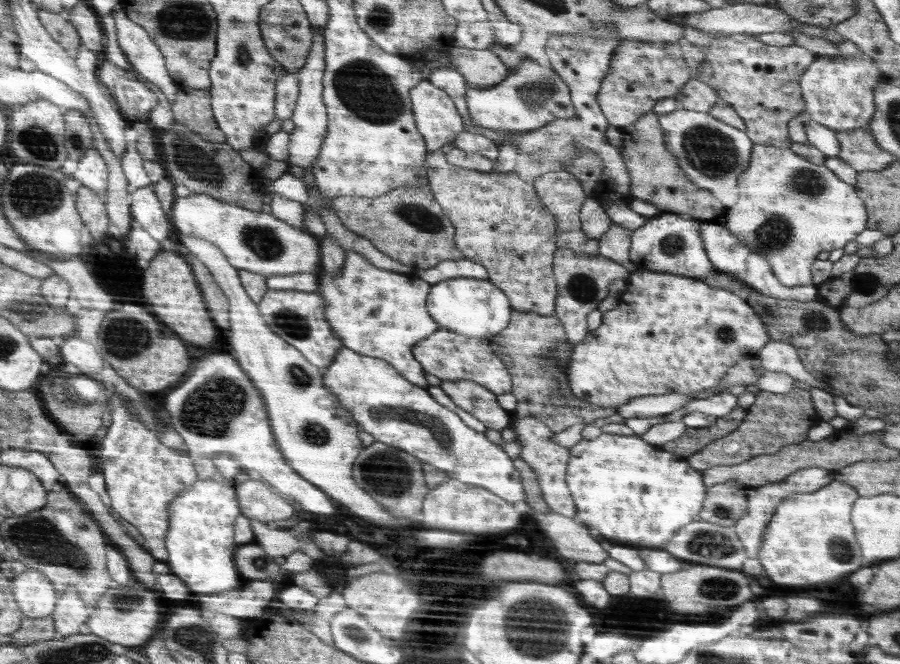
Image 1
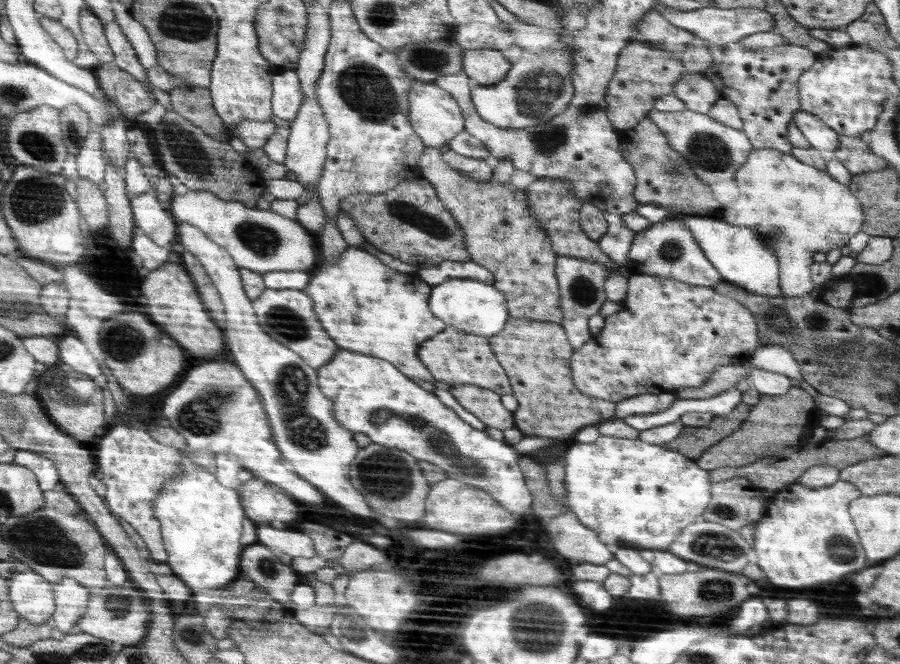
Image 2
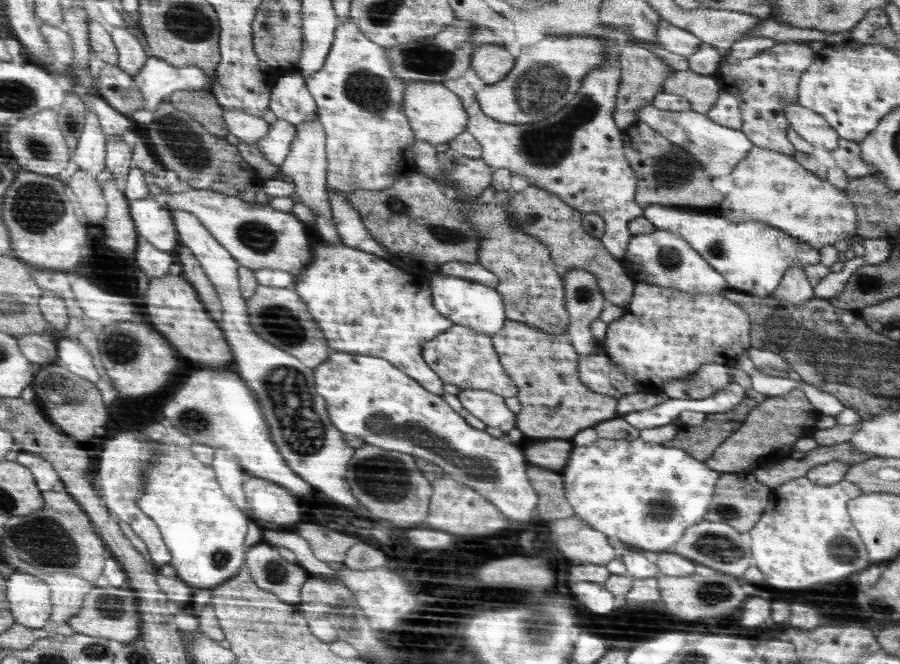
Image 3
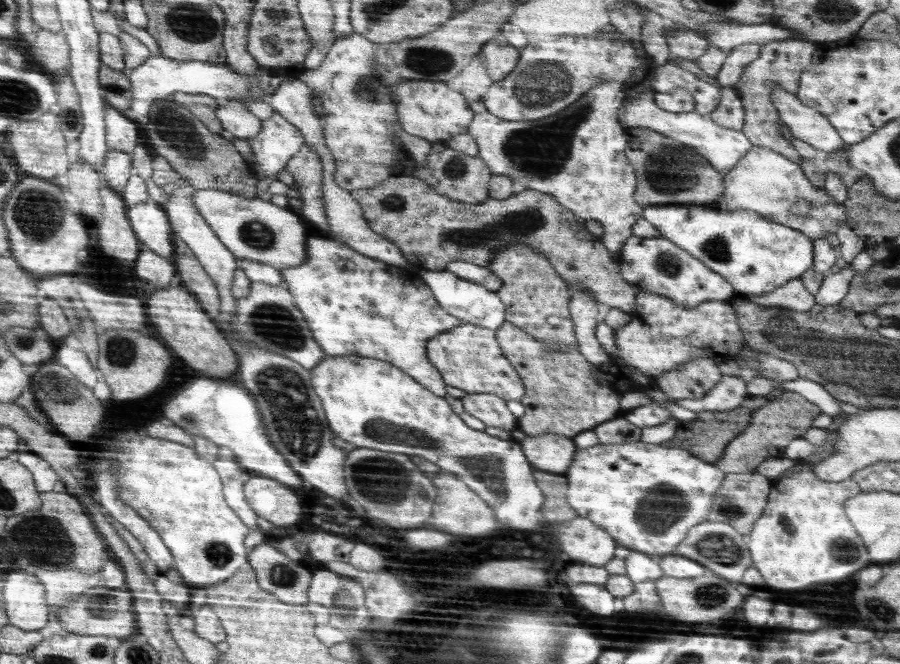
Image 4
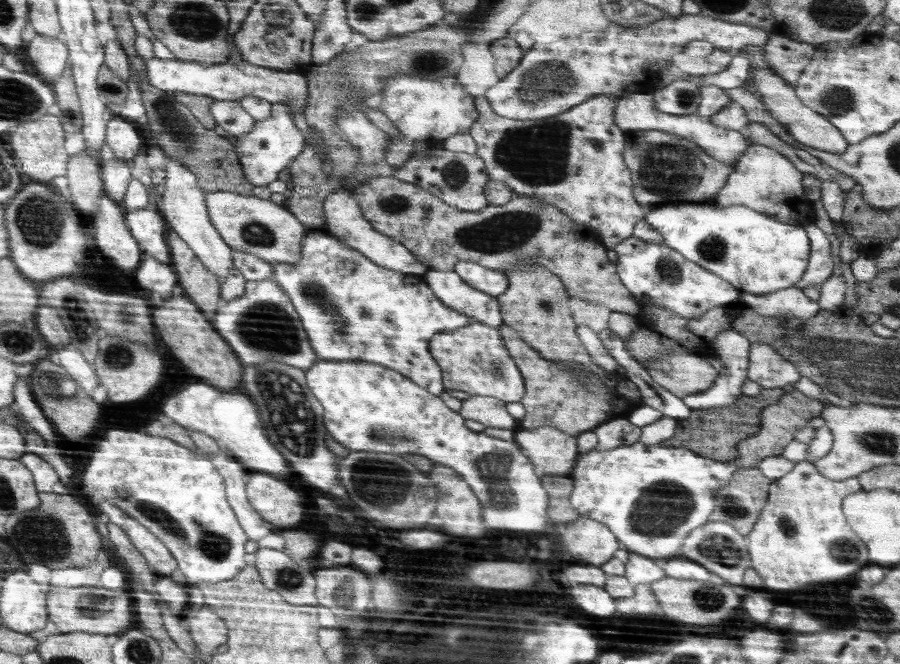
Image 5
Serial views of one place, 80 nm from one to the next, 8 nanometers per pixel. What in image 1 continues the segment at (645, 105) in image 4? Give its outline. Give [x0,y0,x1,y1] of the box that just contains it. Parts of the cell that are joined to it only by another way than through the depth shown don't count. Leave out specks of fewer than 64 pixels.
[658,108,754,208]

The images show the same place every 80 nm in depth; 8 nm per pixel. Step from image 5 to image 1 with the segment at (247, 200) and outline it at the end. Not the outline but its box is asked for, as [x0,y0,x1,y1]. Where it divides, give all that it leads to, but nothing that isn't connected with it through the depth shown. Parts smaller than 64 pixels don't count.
[170,194,320,277]

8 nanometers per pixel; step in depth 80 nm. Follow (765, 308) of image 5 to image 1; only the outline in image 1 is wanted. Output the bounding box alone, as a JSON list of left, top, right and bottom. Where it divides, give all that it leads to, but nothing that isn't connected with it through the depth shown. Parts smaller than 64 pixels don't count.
[724,144,867,289]

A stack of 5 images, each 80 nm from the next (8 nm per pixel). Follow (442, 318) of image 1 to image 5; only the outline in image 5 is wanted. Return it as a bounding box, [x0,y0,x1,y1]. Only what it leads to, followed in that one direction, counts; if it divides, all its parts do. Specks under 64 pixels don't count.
[424,270,503,328]

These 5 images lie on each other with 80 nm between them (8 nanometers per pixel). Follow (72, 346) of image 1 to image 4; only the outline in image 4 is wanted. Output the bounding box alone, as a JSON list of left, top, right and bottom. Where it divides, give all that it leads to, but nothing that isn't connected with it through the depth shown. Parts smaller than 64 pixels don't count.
[54,346,100,388]

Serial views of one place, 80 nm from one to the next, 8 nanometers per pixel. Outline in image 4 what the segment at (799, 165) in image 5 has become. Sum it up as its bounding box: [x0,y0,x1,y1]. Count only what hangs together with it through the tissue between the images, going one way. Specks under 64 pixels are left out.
[733,39,816,162]

